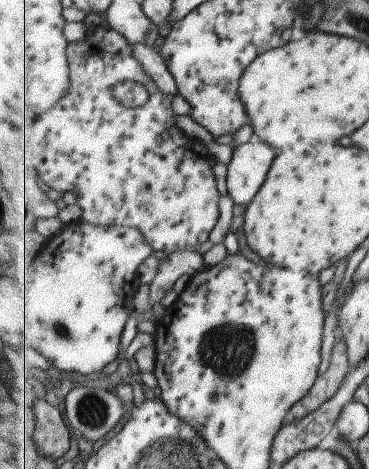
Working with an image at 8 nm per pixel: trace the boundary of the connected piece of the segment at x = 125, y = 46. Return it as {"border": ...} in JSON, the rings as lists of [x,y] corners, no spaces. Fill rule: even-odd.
{"border":[[[107,27],[87,29],[86,38],[69,43],[71,86],[52,110],[32,125],[34,167],[44,188],[52,194],[73,192],[84,211],[82,220],[94,226],[126,225],[139,228],[156,252],[170,254],[197,249],[210,240],[221,218],[218,182],[210,168],[210,150],[192,140],[176,124],[172,97],[162,94],[156,82],[132,56],[132,46],[117,30]],[[124,81],[143,84],[150,98],[141,107],[127,107],[116,97],[114,86]]]}

